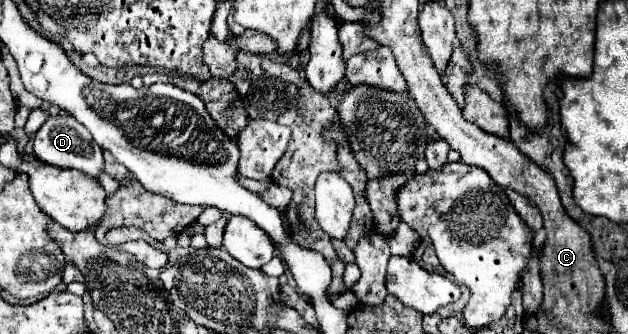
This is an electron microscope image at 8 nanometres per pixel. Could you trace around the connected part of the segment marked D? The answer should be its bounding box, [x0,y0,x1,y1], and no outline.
[34,115,104,179]

